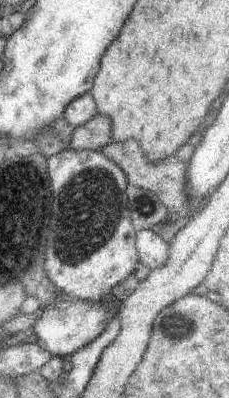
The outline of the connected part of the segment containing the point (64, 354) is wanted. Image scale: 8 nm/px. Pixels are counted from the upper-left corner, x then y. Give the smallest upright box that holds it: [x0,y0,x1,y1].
[33,297,122,359]

